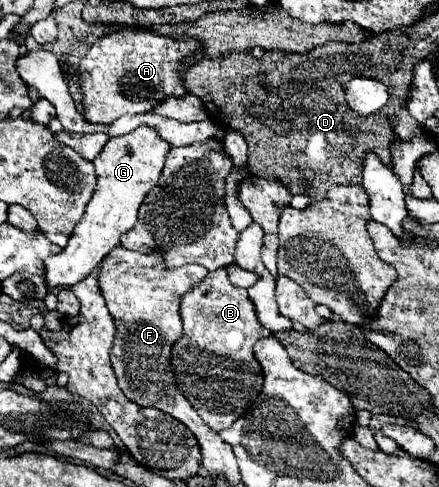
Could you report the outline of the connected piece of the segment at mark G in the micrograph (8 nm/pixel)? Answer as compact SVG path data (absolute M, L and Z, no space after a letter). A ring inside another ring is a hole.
M145 125L107 141L93 161L97 169L97 189L87 203L83 219L75 227L67 247L59 255L51 255L43 261L47 287L73 287L83 281L103 261L103 257L119 245L119 237L135 227L137 211L145 195L157 185L169 149L171 147L165 145L165 141L159 141L157 133Z

